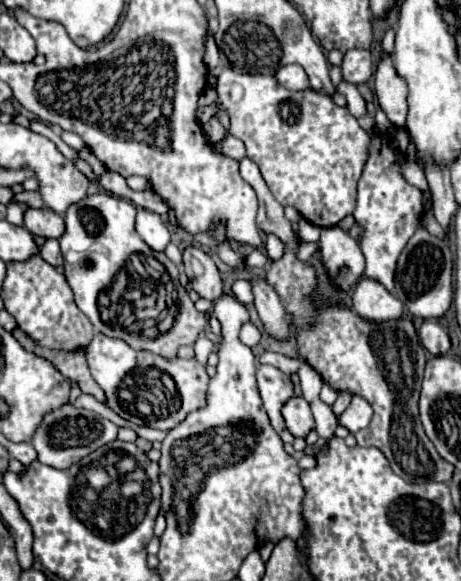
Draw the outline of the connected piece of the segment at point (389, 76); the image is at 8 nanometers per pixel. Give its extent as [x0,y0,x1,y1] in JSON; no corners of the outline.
[376,52,406,126]

